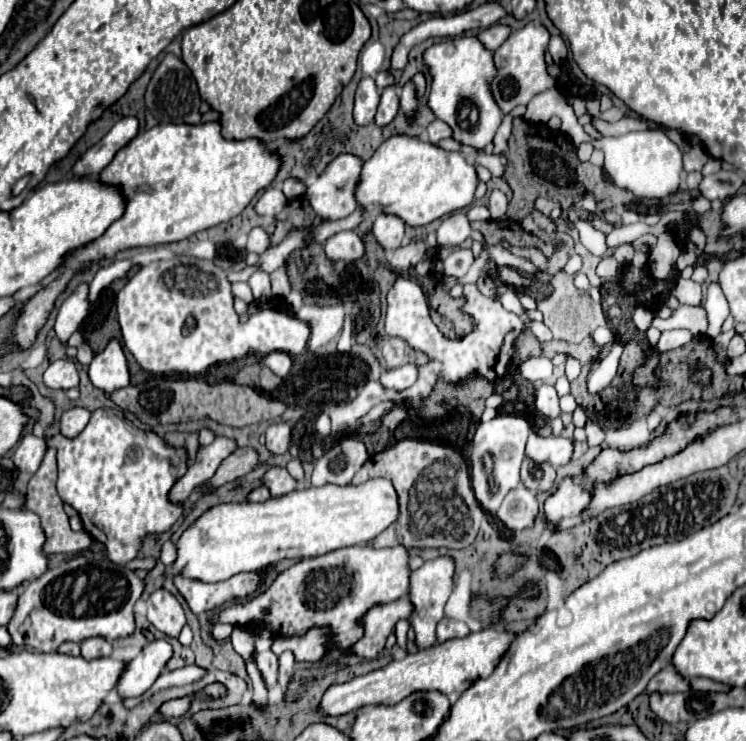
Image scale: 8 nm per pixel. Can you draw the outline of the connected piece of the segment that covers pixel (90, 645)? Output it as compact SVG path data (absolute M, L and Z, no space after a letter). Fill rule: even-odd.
M86 638L80 646L82 646L82 656L86 660L104 658L112 654L112 644L106 638Z

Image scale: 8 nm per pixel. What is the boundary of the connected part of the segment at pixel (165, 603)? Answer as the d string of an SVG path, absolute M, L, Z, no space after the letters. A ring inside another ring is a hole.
M160 588L150 594L146 606L148 606L148 622L162 634L178 638L180 630L186 624L186 616L180 602L168 590Z

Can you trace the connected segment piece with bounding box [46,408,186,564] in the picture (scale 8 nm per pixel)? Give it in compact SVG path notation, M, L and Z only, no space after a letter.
M98 408L92 412L88 426L78 438L68 440L62 434L54 434L46 438L46 444L48 448L52 446L58 450L58 494L60 498L80 512L82 524L90 528L86 532L106 546L108 558L112 562L124 564L132 560L138 554L142 540L148 534L170 530L172 524L182 516L182 506L170 504L166 496L174 480L178 480L186 472L186 450L184 448L176 450L176 448L166 446L158 434L142 432L124 416L110 414L108 408Z

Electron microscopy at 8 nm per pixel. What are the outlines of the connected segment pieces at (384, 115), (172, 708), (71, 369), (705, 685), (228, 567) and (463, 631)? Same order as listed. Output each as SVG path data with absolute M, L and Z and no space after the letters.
M388 86L382 90L382 96L380 96L380 106L376 112L376 124L386 126L394 120L396 114L398 114L398 96L396 96L394 86Z
M182 696L182 698L166 700L166 702L162 702L162 706L158 708L158 712L160 712L160 716L162 716L164 720L168 720L168 718L180 718L180 716L184 716L184 714L188 712L192 700L194 700L194 696Z
M64 358L64 360L56 360L48 366L48 370L44 372L44 384L48 388L54 390L70 390L70 388L78 388L78 370L74 366L72 360Z
M692 678L688 684L696 692L728 692L730 690L730 686L714 682L714 680L708 680L708 678Z
M374 478L360 486L300 488L290 494L268 498L266 502L234 502L208 508L194 524L190 524L176 540L176 560L166 568L166 576L186 576L200 582L222 582L242 572L256 572L286 558L312 558L344 546L366 544L378 532L386 530L398 518L398 496L388 480Z
M442 618L440 628L436 630L438 642L446 642L452 638L464 638L468 634L470 634L470 628L464 622L456 622L456 620L448 620L448 618Z

